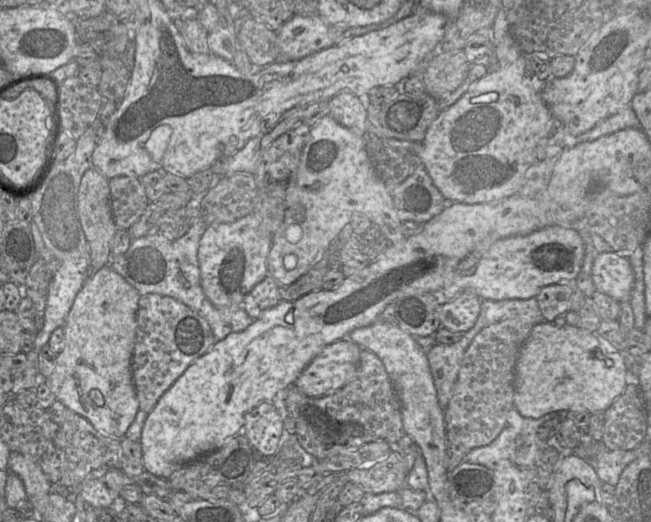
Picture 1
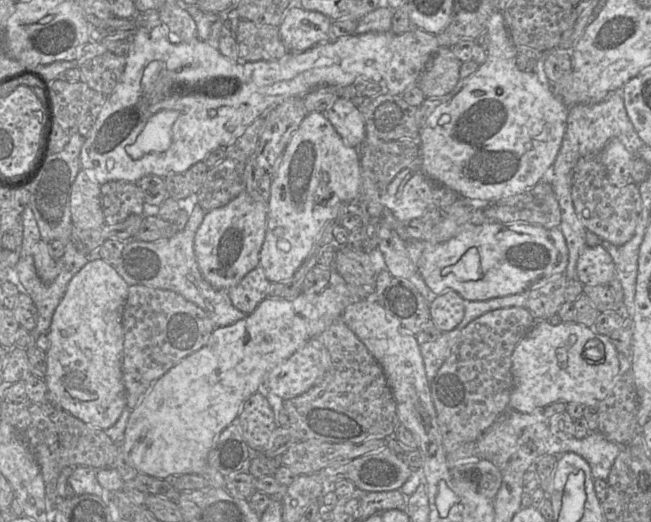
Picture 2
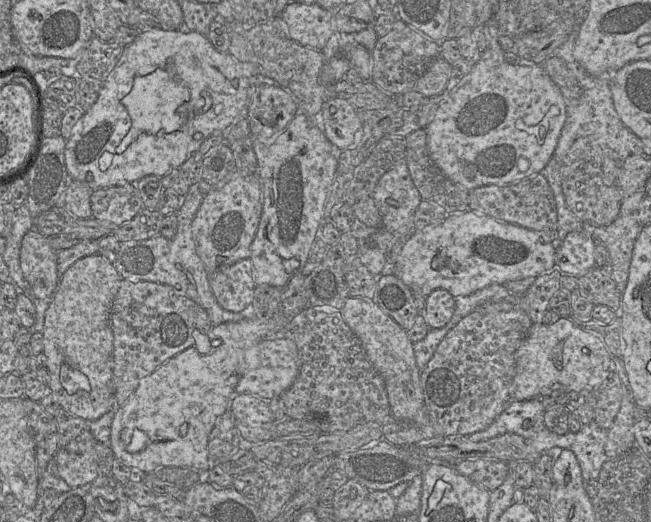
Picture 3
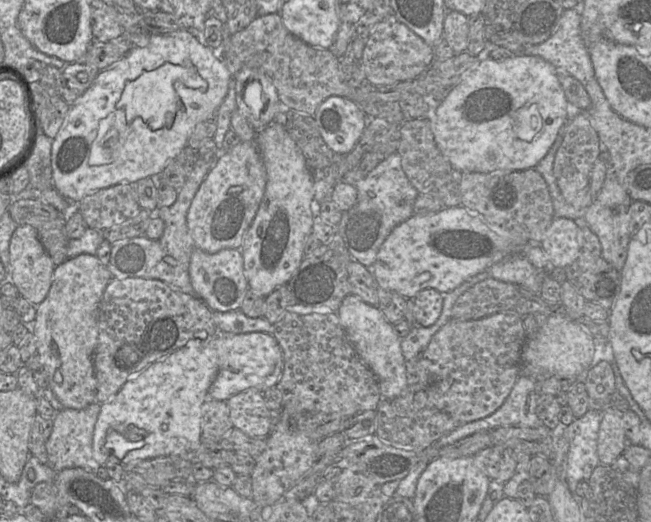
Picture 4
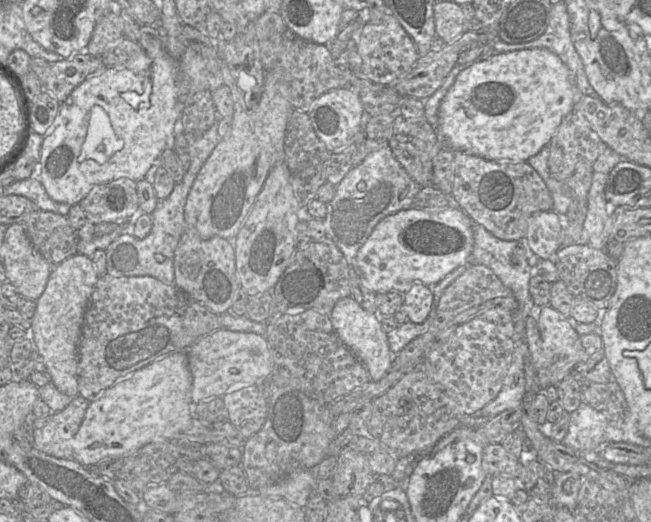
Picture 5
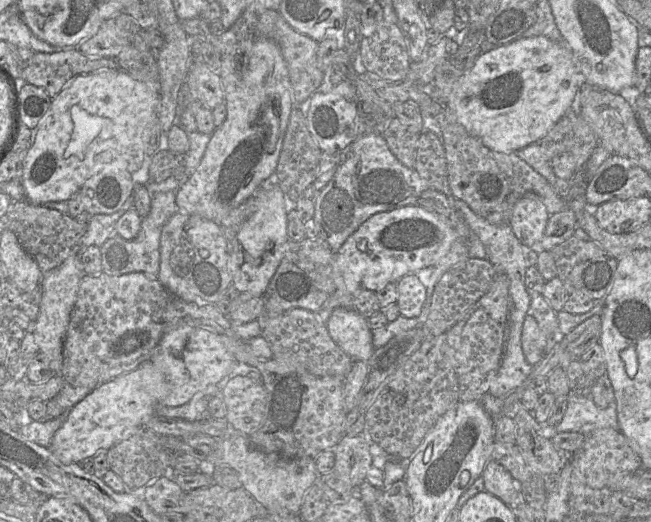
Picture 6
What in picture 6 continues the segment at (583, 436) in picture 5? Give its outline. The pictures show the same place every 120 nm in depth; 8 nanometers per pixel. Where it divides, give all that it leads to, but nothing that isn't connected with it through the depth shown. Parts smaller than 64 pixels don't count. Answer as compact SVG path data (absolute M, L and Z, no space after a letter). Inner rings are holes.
M570 394L562 420L554 427L555 432L587 432L597 428L618 429L616 404L598 407L590 396Z

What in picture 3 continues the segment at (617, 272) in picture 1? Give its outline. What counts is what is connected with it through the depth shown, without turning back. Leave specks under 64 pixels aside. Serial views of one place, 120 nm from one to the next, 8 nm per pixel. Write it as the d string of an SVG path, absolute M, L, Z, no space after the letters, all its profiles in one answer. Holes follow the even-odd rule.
M583 231L567 234L556 251L556 268L563 274L578 277L595 266L594 238Z

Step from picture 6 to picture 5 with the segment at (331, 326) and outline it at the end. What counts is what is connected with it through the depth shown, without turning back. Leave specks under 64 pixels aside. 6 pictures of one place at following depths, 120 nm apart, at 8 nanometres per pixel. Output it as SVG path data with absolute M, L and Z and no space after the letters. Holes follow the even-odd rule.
M351 296L336 302L329 314L332 326L342 343L366 367L371 381L382 379L388 372L393 354L389 348L387 333L381 327L380 315L365 311Z

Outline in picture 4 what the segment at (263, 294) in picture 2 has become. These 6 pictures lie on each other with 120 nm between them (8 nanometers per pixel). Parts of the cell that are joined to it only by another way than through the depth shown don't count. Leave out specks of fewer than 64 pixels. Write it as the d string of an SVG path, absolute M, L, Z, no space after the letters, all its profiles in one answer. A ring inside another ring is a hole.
M195 247L190 258L189 277L196 296L212 311L240 310L249 289L240 249L222 249L217 253L210 254Z

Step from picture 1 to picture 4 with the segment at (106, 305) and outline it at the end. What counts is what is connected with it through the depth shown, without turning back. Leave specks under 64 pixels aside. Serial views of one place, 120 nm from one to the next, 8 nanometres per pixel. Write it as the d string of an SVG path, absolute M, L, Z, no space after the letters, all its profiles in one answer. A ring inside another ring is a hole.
M80 254L55 266L46 298L36 306L32 333L52 390L64 408L81 410L96 403L93 354L98 342L98 308L112 275L96 255Z

